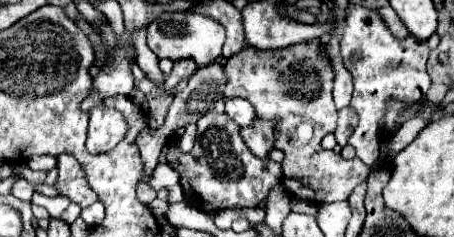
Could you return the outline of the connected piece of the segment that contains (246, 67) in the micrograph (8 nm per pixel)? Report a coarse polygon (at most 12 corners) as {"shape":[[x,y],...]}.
{"shape":[[319,39],[247,47],[225,99],[279,119],[289,195],[345,201],[369,165],[321,147],[335,131]]}

